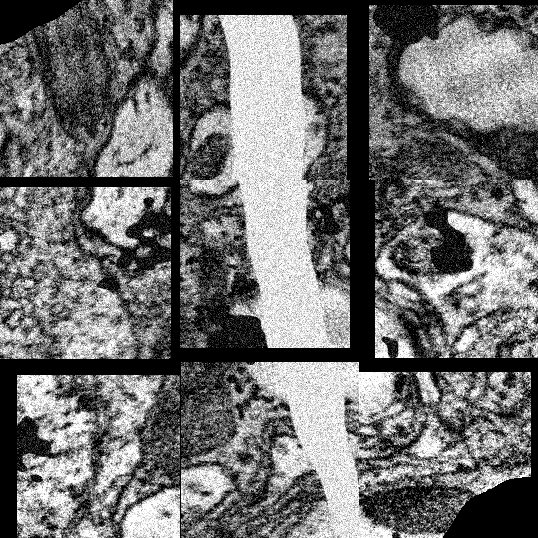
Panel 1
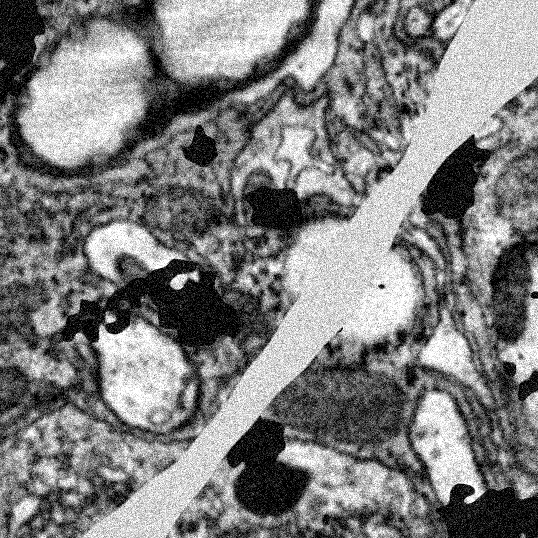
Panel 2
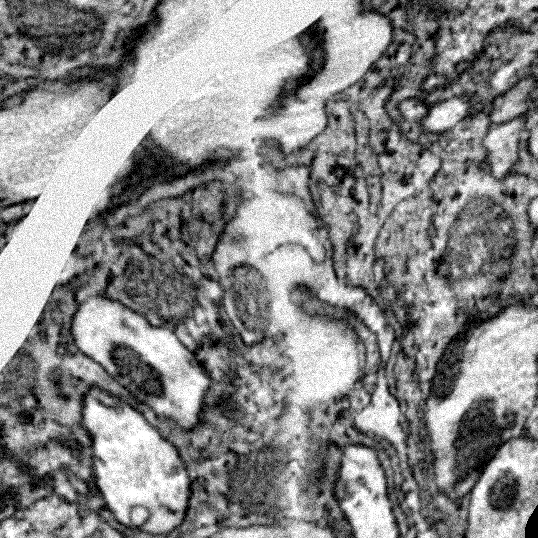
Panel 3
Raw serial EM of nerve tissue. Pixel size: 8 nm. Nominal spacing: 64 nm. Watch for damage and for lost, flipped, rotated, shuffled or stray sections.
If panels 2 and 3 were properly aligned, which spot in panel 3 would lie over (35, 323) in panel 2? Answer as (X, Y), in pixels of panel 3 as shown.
(17, 399)

